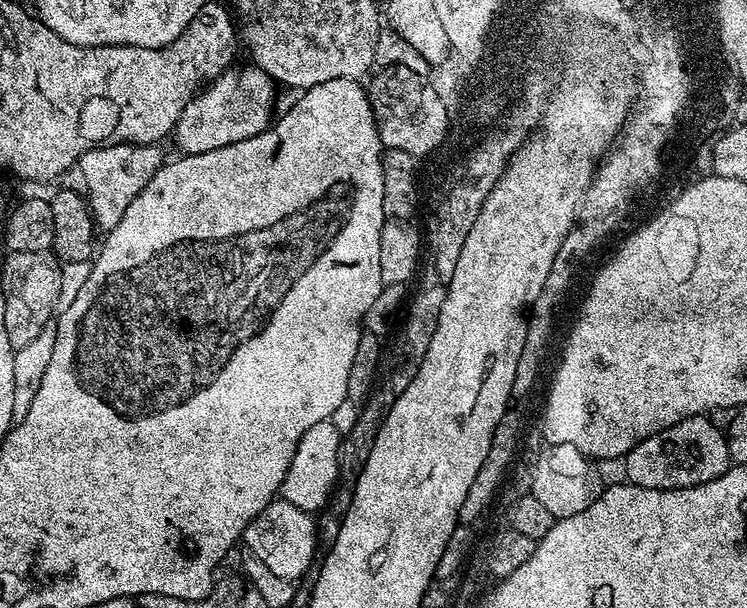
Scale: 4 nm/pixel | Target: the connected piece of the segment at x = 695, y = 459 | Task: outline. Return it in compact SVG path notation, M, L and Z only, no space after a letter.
M700 416L683 419L682 423L688 424L688 432L684 432L684 428L676 432L675 424L625 453L625 477L629 483L646 489L688 489L717 480L731 467L727 437L721 429L714 427L709 417L704 421L704 432L708 432L708 436L700 436Z

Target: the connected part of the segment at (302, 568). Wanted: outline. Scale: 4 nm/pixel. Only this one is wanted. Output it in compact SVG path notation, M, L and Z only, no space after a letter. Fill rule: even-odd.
M273 498L264 509L259 512L250 522L250 526L246 526L242 530L243 547L248 547L247 551L251 555L256 556L261 562L268 566L272 573L278 578L288 579L293 582L299 582L308 575L308 571L313 567L312 559L318 551L318 524L314 519L313 513L302 510L298 506L294 506L290 502L286 502L283 498Z

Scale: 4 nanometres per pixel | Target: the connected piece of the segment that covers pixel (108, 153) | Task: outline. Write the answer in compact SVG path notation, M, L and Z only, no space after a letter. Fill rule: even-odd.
M106 144L82 154L78 173L84 179L83 191L97 229L107 230L122 222L126 206L138 198L146 182L150 182L150 178L158 174L161 164L165 163L166 156L160 150L155 144Z

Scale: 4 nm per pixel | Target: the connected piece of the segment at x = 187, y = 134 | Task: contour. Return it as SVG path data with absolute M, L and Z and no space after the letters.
M248 62L245 68L233 66L227 68L212 83L204 85L200 92L182 110L182 118L178 118L174 141L181 149L183 155L193 156L194 154L206 154L206 150L218 150L222 146L230 146L234 142L242 142L246 138L254 138L262 134L273 123L272 107L276 104L277 85L271 76L257 68L255 63Z

